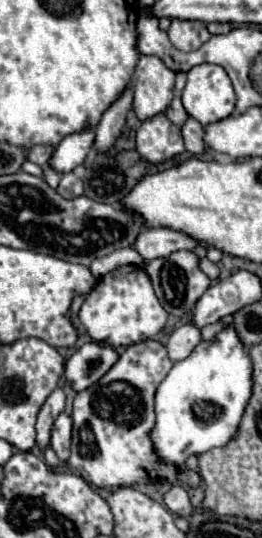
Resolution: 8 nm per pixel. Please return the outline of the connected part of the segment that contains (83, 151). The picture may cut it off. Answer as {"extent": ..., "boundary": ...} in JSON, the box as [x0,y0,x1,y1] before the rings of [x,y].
{"extent":[48,131,94,173],"boundary":[[[92,131],[68,135],[66,139],[62,139],[60,145],[56,145],[48,165],[58,173],[70,173],[74,167],[78,167],[84,161],[88,151],[92,149],[92,143],[94,143]]]}

